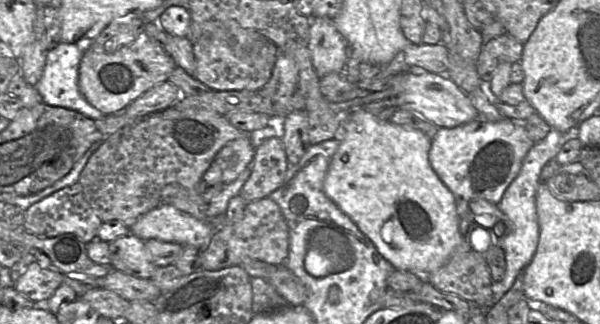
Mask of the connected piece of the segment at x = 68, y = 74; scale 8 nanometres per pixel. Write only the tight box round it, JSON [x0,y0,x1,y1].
[36,41,105,120]

